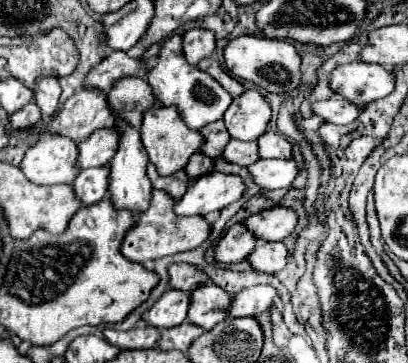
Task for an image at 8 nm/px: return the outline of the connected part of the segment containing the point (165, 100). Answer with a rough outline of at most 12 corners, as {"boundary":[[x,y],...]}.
{"boundary":[[182,36],[162,44],[148,72],[154,96],[200,130],[220,120],[232,96],[188,64]]}

